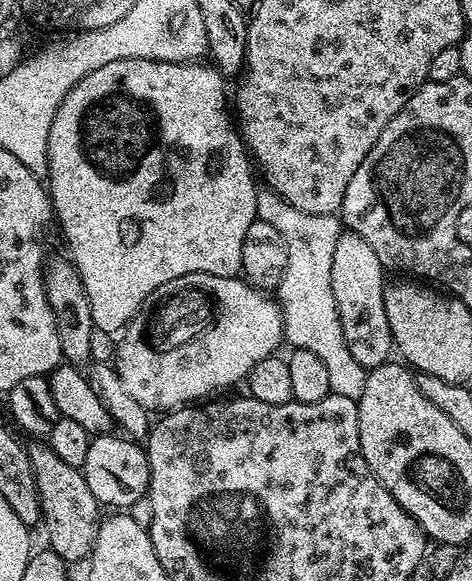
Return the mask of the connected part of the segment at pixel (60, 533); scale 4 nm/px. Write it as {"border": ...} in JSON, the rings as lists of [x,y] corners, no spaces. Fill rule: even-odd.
{"border":[[[34,442],[29,445],[30,461],[36,474],[38,493],[42,498],[41,523],[46,524],[46,536],[50,539],[49,551],[60,554],[67,562],[85,561],[94,548],[94,539],[100,523],[98,499],[88,490],[88,482],[81,468],[68,466],[50,449],[49,443]]]}

